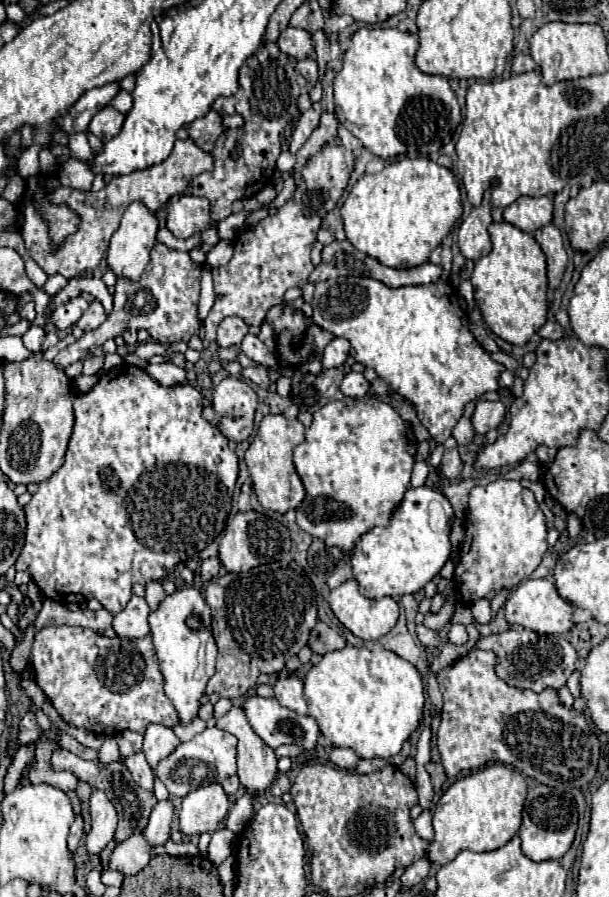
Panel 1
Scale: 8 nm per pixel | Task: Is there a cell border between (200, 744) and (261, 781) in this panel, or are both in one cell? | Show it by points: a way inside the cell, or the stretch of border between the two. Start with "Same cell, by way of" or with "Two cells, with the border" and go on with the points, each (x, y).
Two cells, with the border (216, 726), (223, 731), (232, 733), (235, 735), (236, 740), (238, 740), (238, 771), (236, 776)

